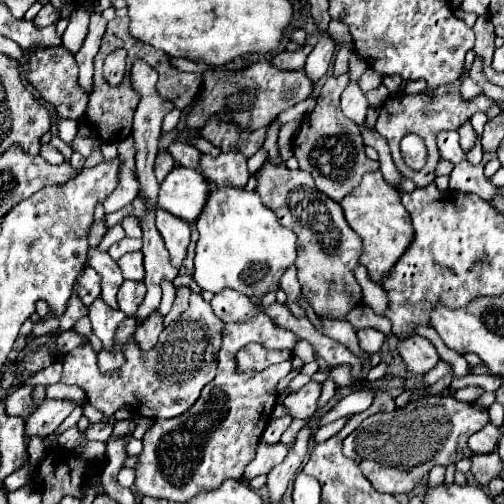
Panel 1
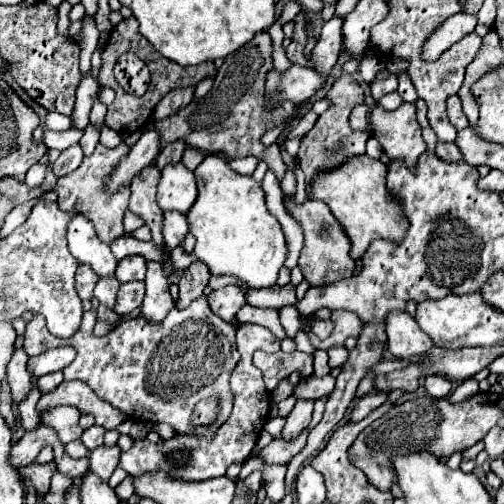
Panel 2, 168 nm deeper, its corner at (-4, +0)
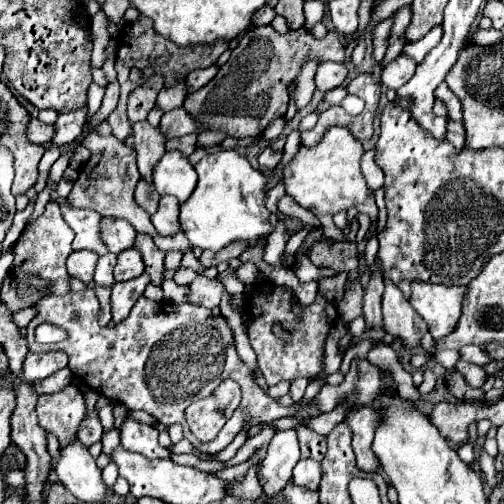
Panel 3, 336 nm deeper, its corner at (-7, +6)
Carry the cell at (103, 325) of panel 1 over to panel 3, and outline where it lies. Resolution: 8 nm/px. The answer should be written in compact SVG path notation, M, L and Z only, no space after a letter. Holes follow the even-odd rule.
M116 254L100 256L98 266L96 266L96 272L94 272L94 282L98 286L112 288L116 284L116 280L114 280L114 266L116 266Z

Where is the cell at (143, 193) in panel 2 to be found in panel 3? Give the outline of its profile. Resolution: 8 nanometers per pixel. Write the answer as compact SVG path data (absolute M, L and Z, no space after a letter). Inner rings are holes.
M146 120L134 124L134 150L136 162L142 180L152 184L152 166L158 164L160 156L164 156L164 136L158 128L152 128Z

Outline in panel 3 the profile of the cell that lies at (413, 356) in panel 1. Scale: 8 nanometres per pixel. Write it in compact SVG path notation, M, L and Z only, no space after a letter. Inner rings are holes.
M386 280L382 314L384 314L384 330L388 334L398 338L408 350L420 348L420 340L428 332L428 326L404 298L400 288L394 286L390 280Z

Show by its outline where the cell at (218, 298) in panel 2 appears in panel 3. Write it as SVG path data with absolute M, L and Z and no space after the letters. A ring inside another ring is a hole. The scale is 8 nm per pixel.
M198 276L192 284L190 284L192 292L190 292L190 302L198 304L198 306L206 306L206 308L216 308L222 302L224 296L224 284L220 280L208 280L204 276Z

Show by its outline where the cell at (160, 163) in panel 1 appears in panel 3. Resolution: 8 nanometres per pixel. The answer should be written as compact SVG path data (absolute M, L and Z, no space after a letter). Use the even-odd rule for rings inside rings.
M186 134L182 138L174 138L166 142L166 150L178 150L184 156L190 156L196 148L196 134Z

